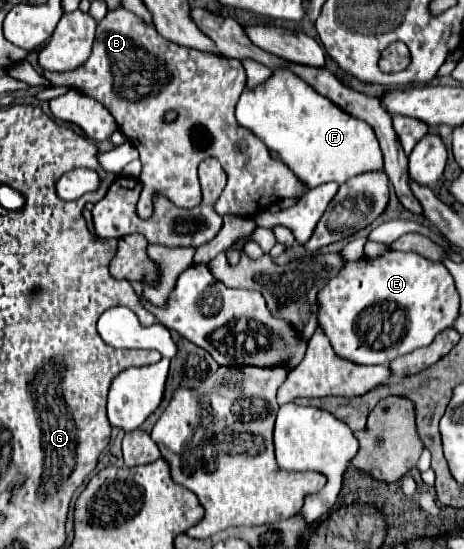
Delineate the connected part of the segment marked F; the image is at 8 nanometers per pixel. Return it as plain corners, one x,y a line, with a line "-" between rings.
274,70
272,78
260,88
244,90
236,104
236,120
262,140
270,152
278,152
280,160
306,188
324,182
344,184
352,176
384,170
374,130
364,120
352,118
332,100
318,94
290,70

